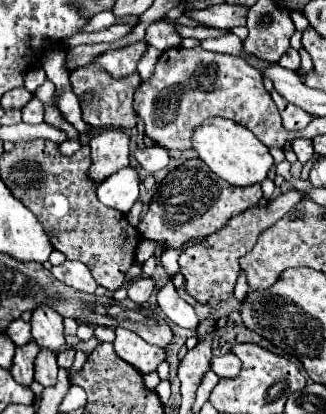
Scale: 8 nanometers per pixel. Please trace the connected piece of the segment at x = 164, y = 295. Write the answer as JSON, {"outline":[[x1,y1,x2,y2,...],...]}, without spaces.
{"outline":[[168,280,156,294,156,302,160,306,160,310,178,326,182,328,190,328,196,330,198,328,198,316,194,312,192,306,188,306,176,292,172,280]]}

